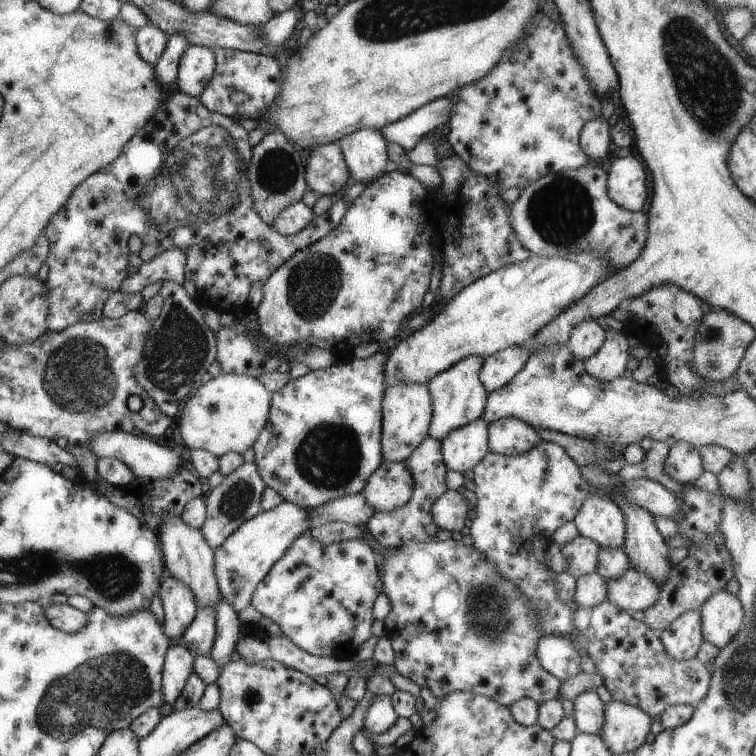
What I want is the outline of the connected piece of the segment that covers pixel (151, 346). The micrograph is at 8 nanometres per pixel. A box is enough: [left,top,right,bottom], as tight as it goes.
[133,280,215,420]

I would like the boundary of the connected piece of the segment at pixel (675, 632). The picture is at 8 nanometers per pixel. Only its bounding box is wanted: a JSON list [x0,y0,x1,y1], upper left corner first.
[658,610,703,661]

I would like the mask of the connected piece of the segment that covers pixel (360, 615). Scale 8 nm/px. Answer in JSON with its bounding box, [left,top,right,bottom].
[250,529,382,660]

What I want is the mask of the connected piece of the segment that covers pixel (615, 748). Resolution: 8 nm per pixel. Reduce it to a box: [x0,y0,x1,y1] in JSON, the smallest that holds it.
[597,699,653,754]

